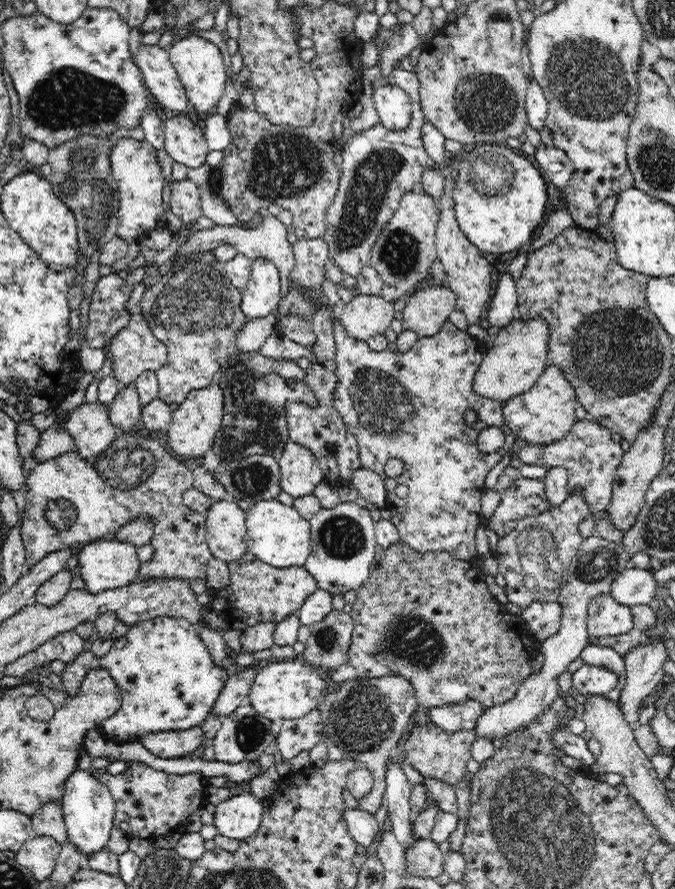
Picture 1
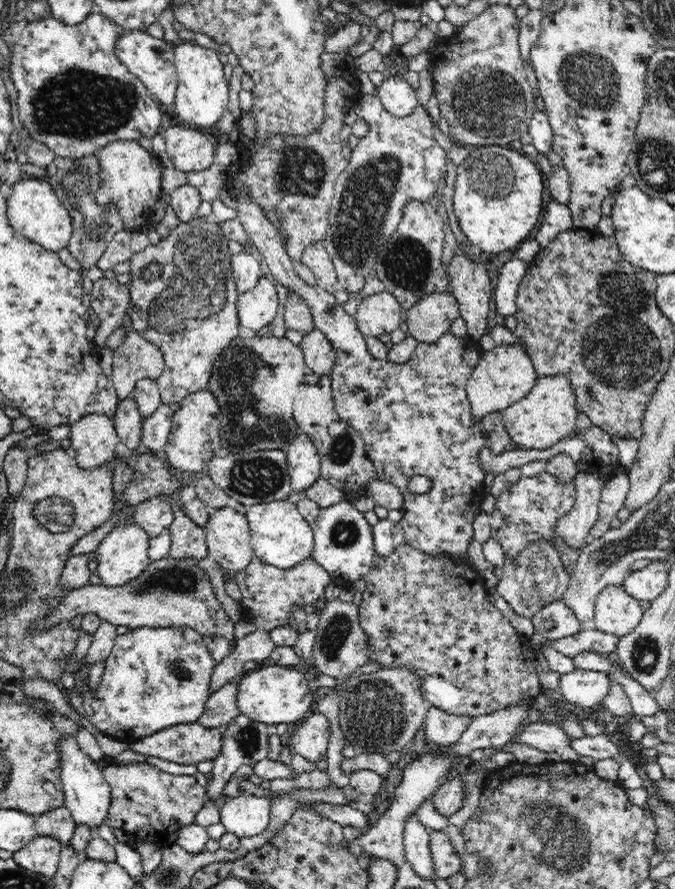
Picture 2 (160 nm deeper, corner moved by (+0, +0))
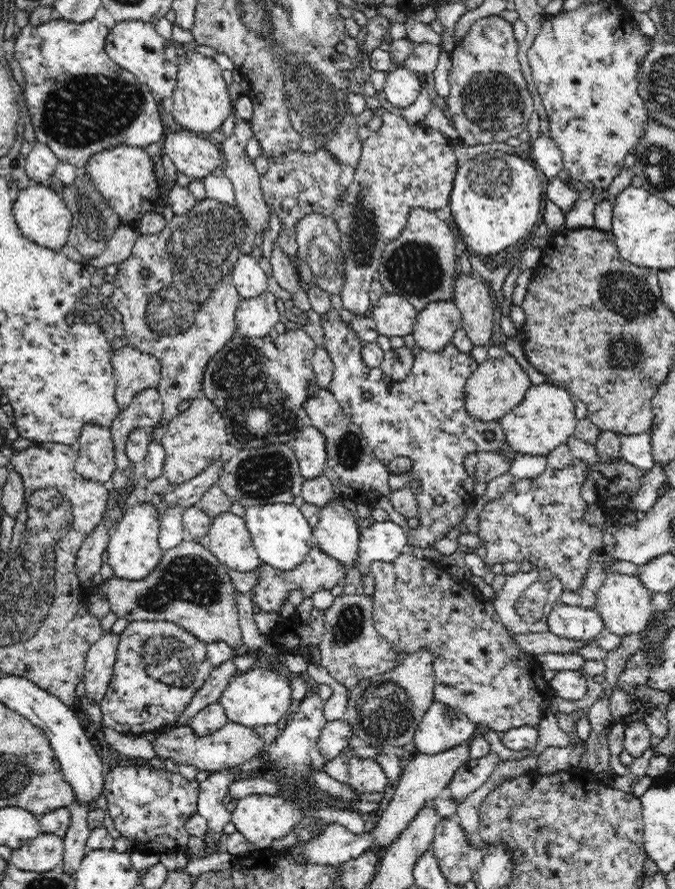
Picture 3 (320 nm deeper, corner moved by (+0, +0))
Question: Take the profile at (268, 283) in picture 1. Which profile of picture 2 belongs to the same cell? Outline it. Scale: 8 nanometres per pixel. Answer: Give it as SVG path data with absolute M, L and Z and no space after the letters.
M260 277L258 284L253 289L239 293L237 311L239 325L244 328L250 328L250 330L257 332L264 326L268 326L276 318L276 312L278 312L278 294L272 281Z

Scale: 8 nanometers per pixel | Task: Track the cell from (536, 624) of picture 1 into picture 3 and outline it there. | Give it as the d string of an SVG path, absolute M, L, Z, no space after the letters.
M557 603L550 611L547 623L551 633L556 634L556 636L575 641L592 642L596 640L600 633L606 632L606 626L600 613L594 608L588 608L582 605L574 606Z

